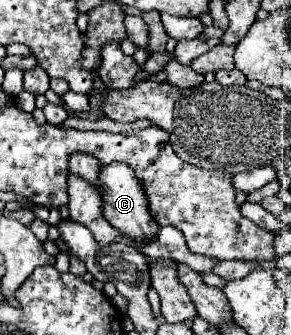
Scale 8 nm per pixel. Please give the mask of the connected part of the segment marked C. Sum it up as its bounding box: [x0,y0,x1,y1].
[98,161,158,239]

